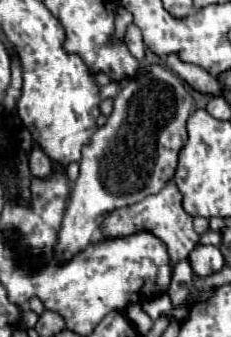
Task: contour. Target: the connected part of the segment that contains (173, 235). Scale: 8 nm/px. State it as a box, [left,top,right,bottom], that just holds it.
[100,180,200,268]

